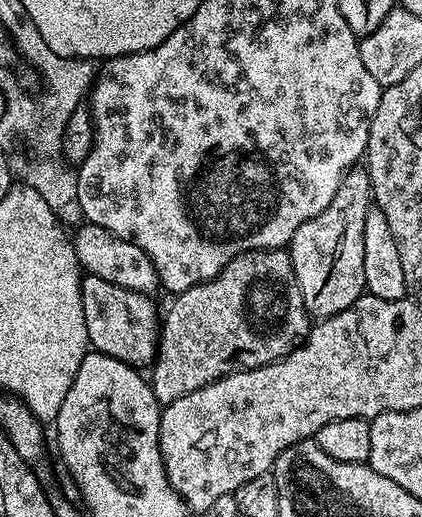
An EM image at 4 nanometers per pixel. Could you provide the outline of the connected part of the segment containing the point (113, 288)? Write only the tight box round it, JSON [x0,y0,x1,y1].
[81,275,159,366]

